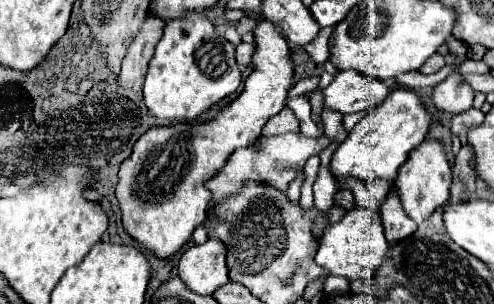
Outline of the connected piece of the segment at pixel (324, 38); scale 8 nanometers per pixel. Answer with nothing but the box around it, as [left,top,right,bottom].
[306,28,332,62]

